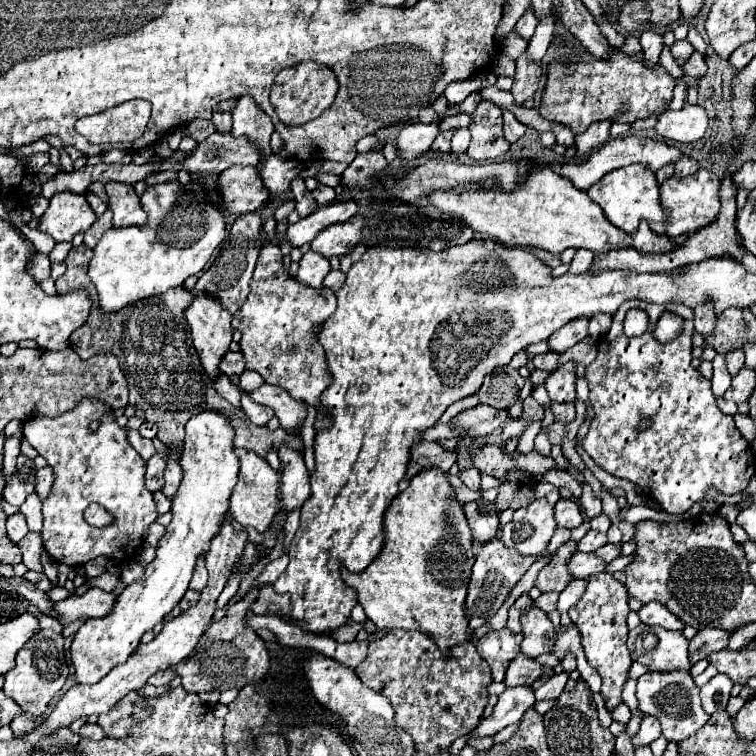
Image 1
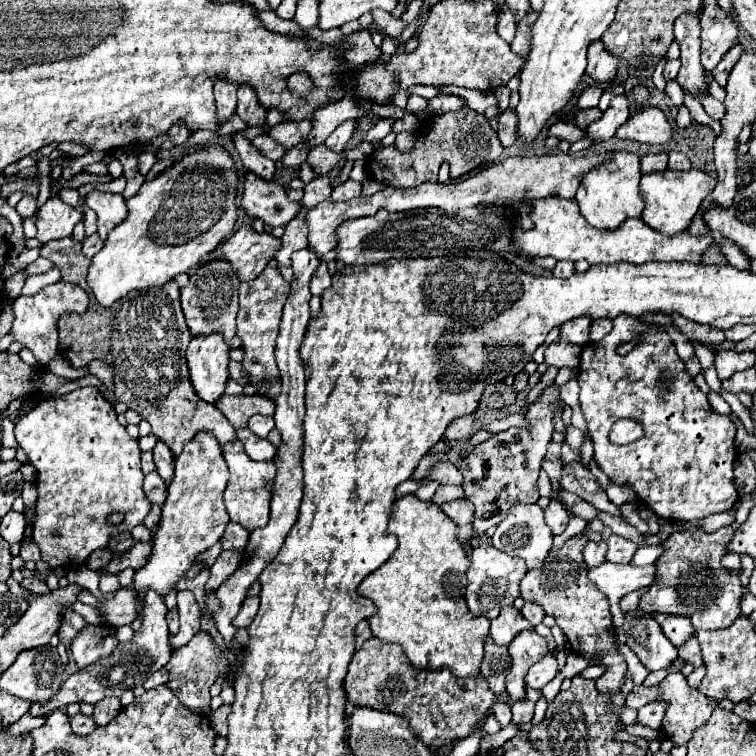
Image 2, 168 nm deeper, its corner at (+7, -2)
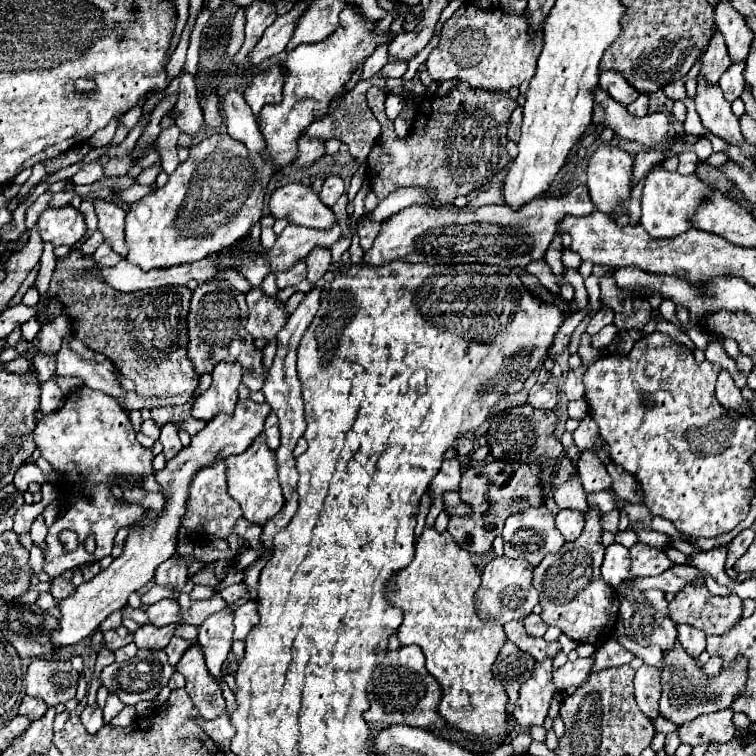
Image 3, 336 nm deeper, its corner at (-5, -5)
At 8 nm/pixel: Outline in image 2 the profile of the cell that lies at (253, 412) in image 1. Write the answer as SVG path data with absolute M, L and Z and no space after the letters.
M252 415L250 421L248 421L248 427L258 437L266 437L268 431L274 429L274 419L272 417L264 417L264 415Z

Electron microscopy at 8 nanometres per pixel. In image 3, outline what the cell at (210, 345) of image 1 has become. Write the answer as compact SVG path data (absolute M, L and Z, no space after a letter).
M220 362L212 372L212 386L194 400L192 416L196 420L210 422L216 414L232 414L238 402L238 386L240 386L242 368L240 364Z

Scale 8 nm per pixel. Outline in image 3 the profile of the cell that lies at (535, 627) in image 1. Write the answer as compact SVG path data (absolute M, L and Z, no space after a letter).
M552 660L538 662L534 674L520 688L520 698L512 708L512 716L524 730L542 726L556 688L552 686Z

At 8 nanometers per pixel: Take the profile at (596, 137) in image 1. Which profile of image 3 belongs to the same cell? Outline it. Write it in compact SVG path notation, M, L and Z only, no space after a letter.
M640 94L638 100L628 106L628 112L632 116L644 116L644 114L648 114L648 94Z

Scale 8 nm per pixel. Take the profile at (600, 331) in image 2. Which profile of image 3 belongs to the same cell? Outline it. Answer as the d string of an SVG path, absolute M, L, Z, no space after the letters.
M610 324L610 326L602 328L598 334L592 336L592 346L596 346L596 348L606 348L606 346L616 338L616 334L618 334L618 328L616 328L614 324Z

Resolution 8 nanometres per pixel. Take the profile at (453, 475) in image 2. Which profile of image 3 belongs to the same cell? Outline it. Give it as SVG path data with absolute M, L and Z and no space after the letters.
M454 458L454 460L444 460L442 462L442 468L440 472L434 476L432 480L432 498L434 498L434 504L426 516L426 524L432 526L436 516L440 514L440 508L442 508L442 494L448 492L448 490L458 490L460 488L460 478L462 478L462 466L460 462Z

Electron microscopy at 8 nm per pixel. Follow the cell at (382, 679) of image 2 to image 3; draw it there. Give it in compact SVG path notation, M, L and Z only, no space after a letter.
M402 646L398 650L390 650L382 664L372 674L372 680L368 684L368 700L370 710L364 714L366 722L370 724L406 724L406 726L418 726L418 728L444 728L446 722L436 712L436 706L442 698L440 684L426 672L424 668L424 654L420 646Z

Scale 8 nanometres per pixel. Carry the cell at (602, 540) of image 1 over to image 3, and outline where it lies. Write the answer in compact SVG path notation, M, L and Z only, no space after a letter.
M612 544L606 548L606 556L602 562L602 578L610 586L618 586L622 580L630 576L630 552L622 544Z

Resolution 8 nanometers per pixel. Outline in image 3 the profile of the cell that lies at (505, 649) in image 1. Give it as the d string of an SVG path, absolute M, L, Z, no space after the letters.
M506 642L498 654L498 660L494 662L494 680L502 682L510 704L518 700L520 686L532 676L536 660L530 654L524 654L520 648L516 648L512 642Z

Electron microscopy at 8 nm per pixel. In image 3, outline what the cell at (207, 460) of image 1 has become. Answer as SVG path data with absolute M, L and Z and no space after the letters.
M224 460L216 462L210 468L200 470L190 486L190 498L188 498L188 508L186 516L182 520L182 526L196 532L198 536L216 536L216 538L228 538L232 534L232 528L236 520L242 516L240 504L228 494L226 490L226 470L224 470Z

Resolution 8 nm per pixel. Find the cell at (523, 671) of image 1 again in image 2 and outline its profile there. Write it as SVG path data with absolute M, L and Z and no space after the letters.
M546 655L540 663L532 665L528 669L528 675L526 675L526 687L532 687L532 689L542 689L548 681L552 681L558 673L558 663L556 663L556 657L554 655Z

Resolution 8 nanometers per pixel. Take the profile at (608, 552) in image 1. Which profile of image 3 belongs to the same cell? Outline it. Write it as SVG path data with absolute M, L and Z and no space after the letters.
M638 542L636 546L630 548L630 556L632 556L632 568L630 574L636 578L640 576L658 576L664 570L672 568L674 562L666 556L664 550L652 548L648 544Z

